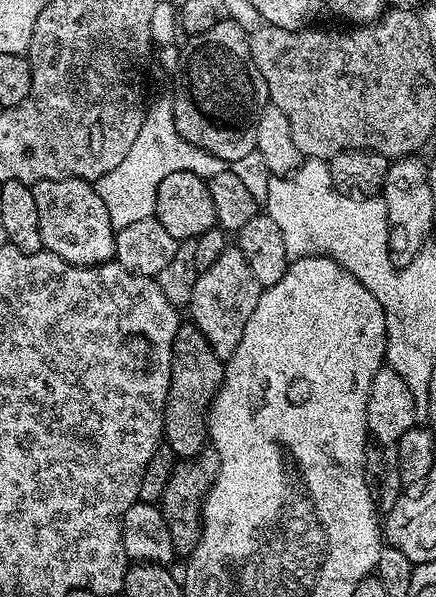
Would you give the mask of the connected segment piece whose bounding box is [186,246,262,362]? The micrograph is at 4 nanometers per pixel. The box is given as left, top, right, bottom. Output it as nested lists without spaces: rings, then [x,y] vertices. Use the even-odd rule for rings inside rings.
[[[229,246],[222,254],[218,254],[218,262],[206,271],[199,273],[194,282],[192,300],[187,311],[192,311],[191,323],[206,338],[206,342],[214,350],[216,357],[227,361],[238,350],[238,342],[242,342],[242,330],[246,330],[246,322],[250,322],[250,314],[254,314],[254,306],[258,306],[261,294],[260,283],[250,274],[250,266],[246,266],[246,258],[239,246]]]

